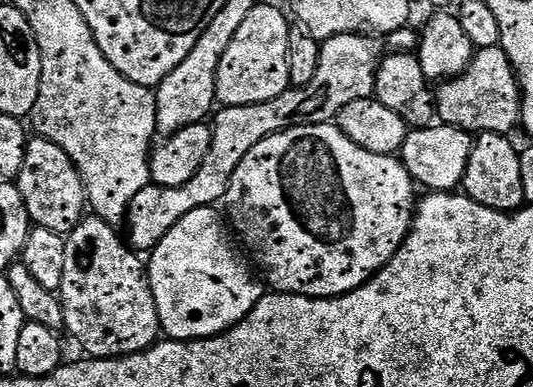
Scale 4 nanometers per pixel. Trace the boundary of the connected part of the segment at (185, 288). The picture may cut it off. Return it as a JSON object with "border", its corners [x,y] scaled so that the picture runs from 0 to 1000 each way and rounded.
{"border":[[[402,532],[371,535],[370,540],[362,540],[358,548],[355,548],[353,556],[349,556],[347,561],[340,561],[338,566],[326,568],[326,574],[323,574],[321,584],[315,587],[313,594],[306,599],[298,625],[289,630],[285,649],[291,649],[291,651],[287,651],[283,659],[283,680],[281,680],[281,669],[280,669],[280,677],[274,682],[276,721],[278,721],[278,726],[283,729],[283,755],[287,757],[287,778],[295,788],[295,809],[298,811],[298,840],[300,840],[302,855],[304,855],[304,863],[308,868],[311,868],[311,873],[315,879],[321,879],[321,881],[356,881],[360,876],[398,876],[398,871],[402,871],[403,866],[417,866],[420,855],[430,853],[432,845],[439,845],[443,835],[448,835],[456,824],[460,824],[463,819],[463,811],[469,809],[471,801],[475,801],[477,793],[482,788],[482,778],[490,767],[490,749],[486,752],[484,736],[478,734],[475,724],[471,724],[469,705],[463,703],[462,695],[456,693],[452,682],[448,682],[448,669],[445,661],[441,661],[441,649],[437,641],[433,641],[433,628],[430,620],[426,620],[424,602],[418,599],[420,568],[415,563],[415,556],[413,556],[415,568],[411,568],[411,556],[407,548],[403,548],[403,543],[405,543],[405,537]]]}

